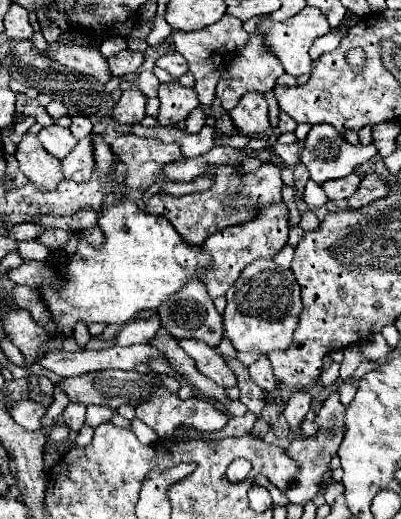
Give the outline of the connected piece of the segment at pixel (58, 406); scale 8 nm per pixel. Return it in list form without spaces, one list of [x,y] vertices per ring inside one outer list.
[[[55,385],[55,391],[53,391],[53,403],[49,405],[49,411],[45,413],[43,429],[49,429],[49,427],[53,425],[55,417],[59,417],[59,413],[63,413],[63,409],[67,407],[67,403],[69,403],[67,393],[65,393],[65,391],[63,391],[59,385]]]

